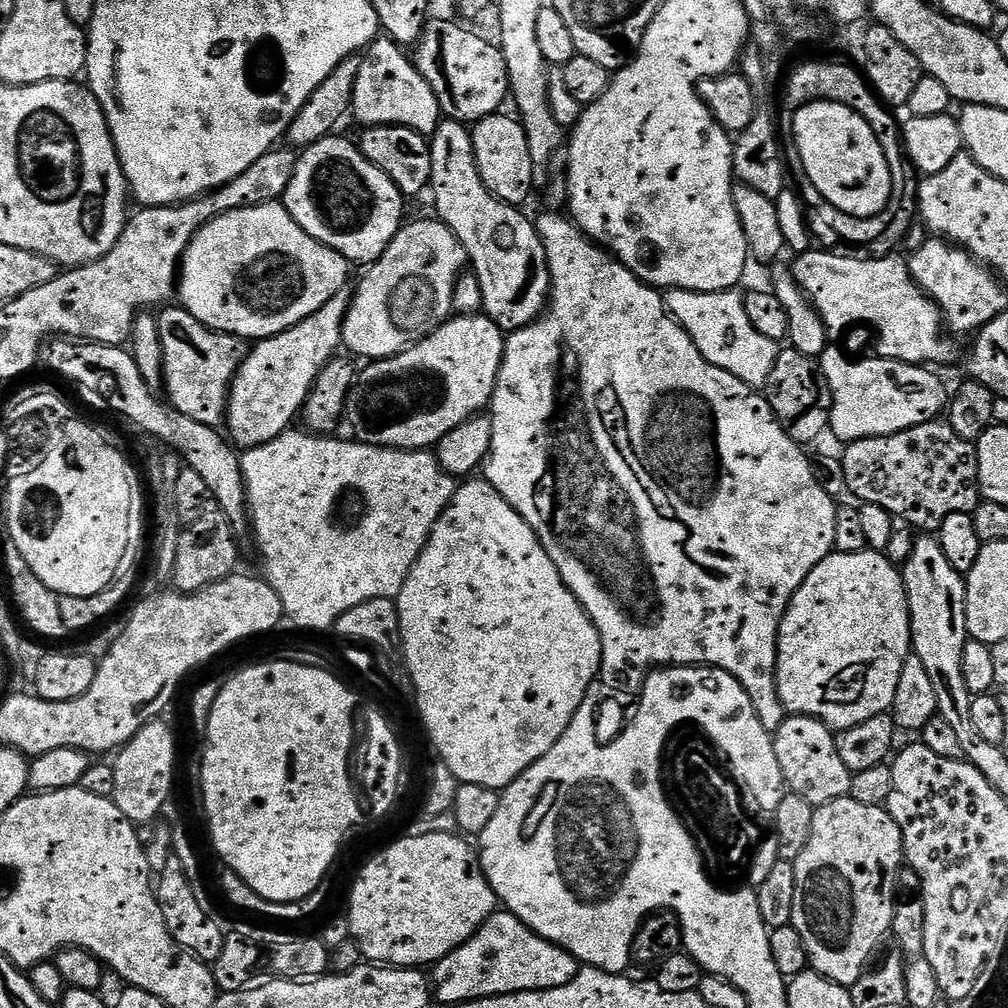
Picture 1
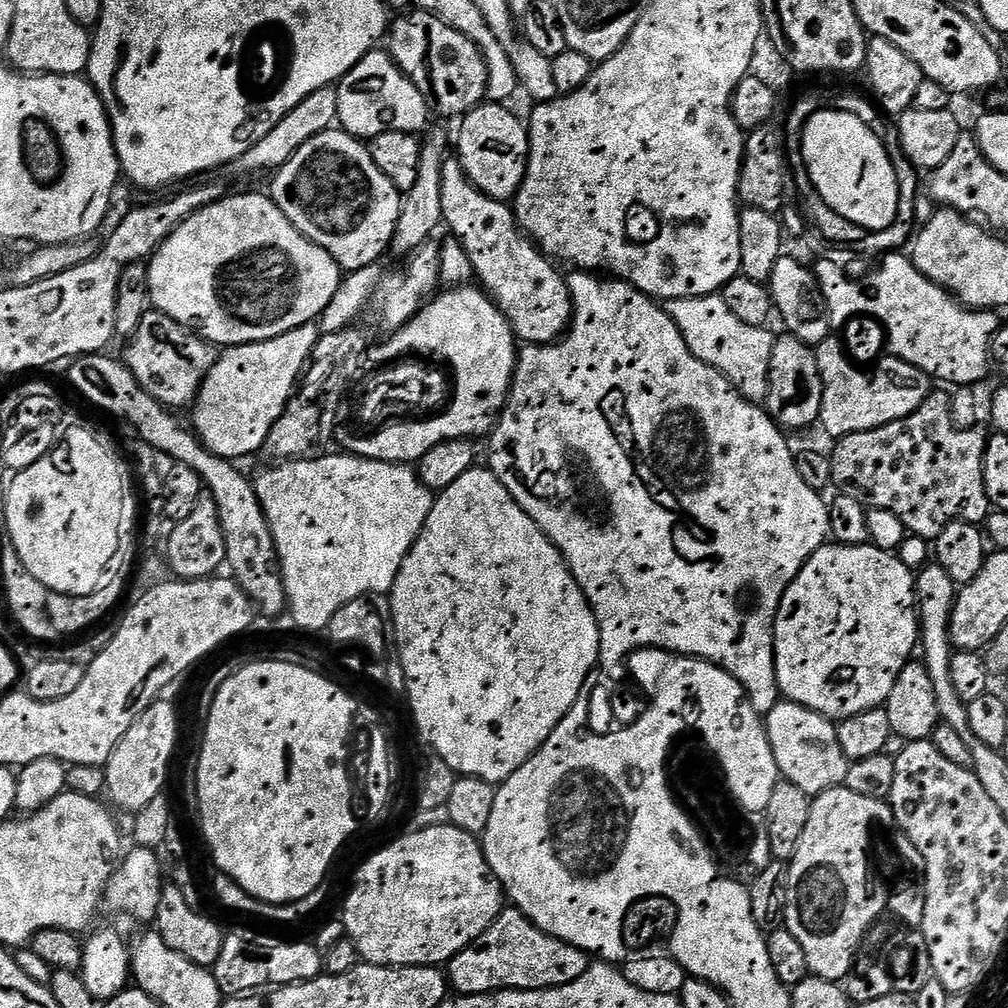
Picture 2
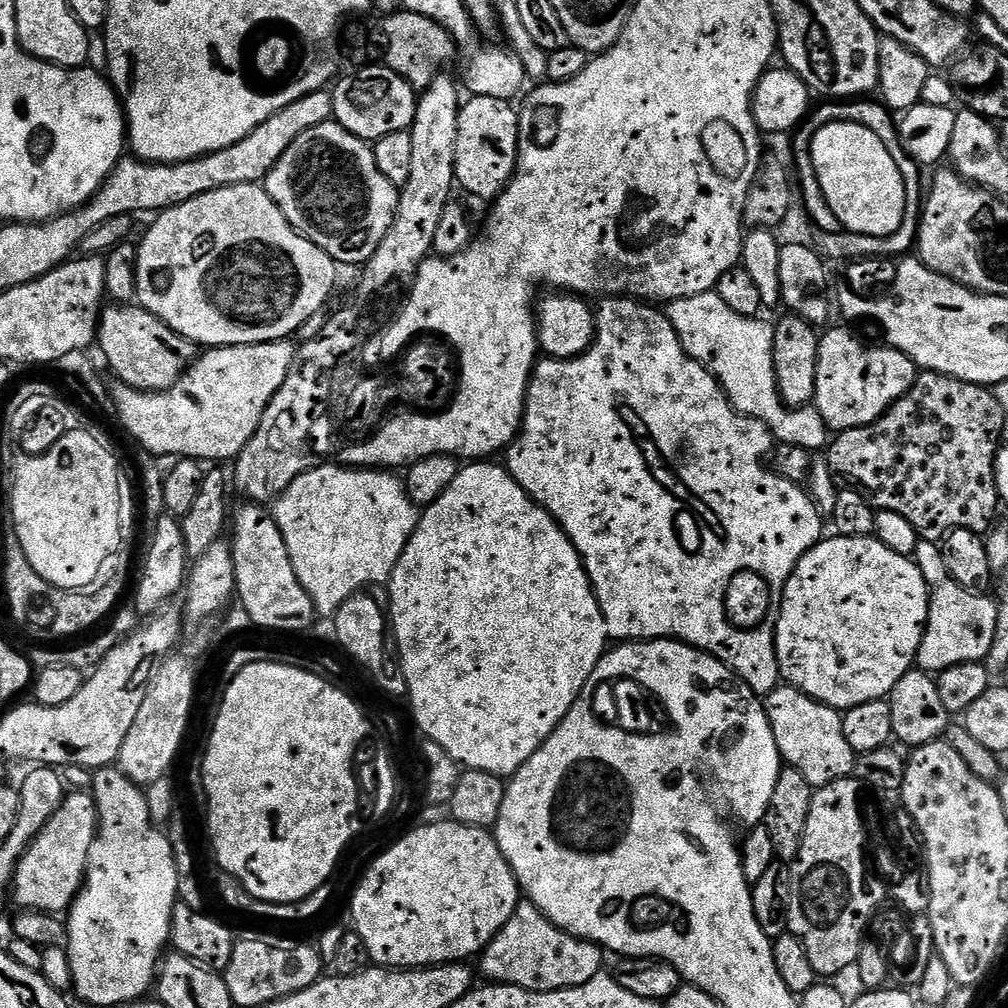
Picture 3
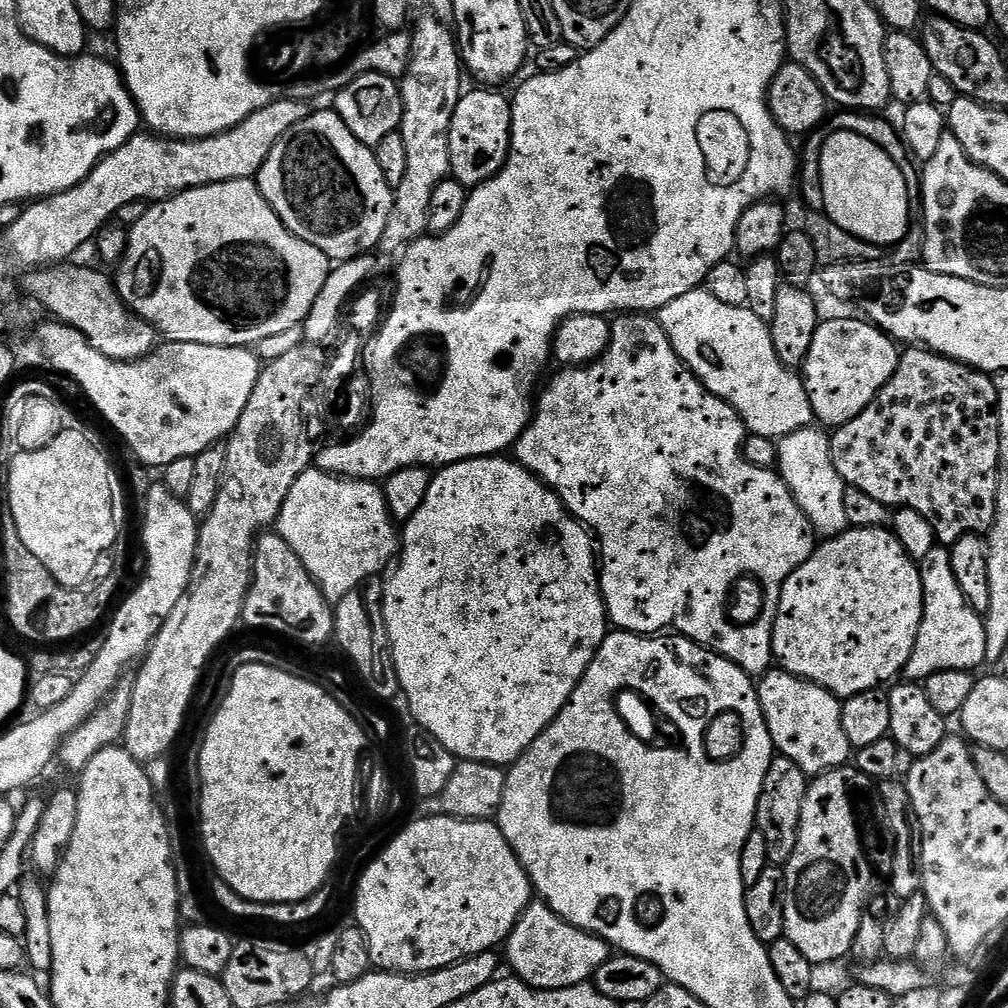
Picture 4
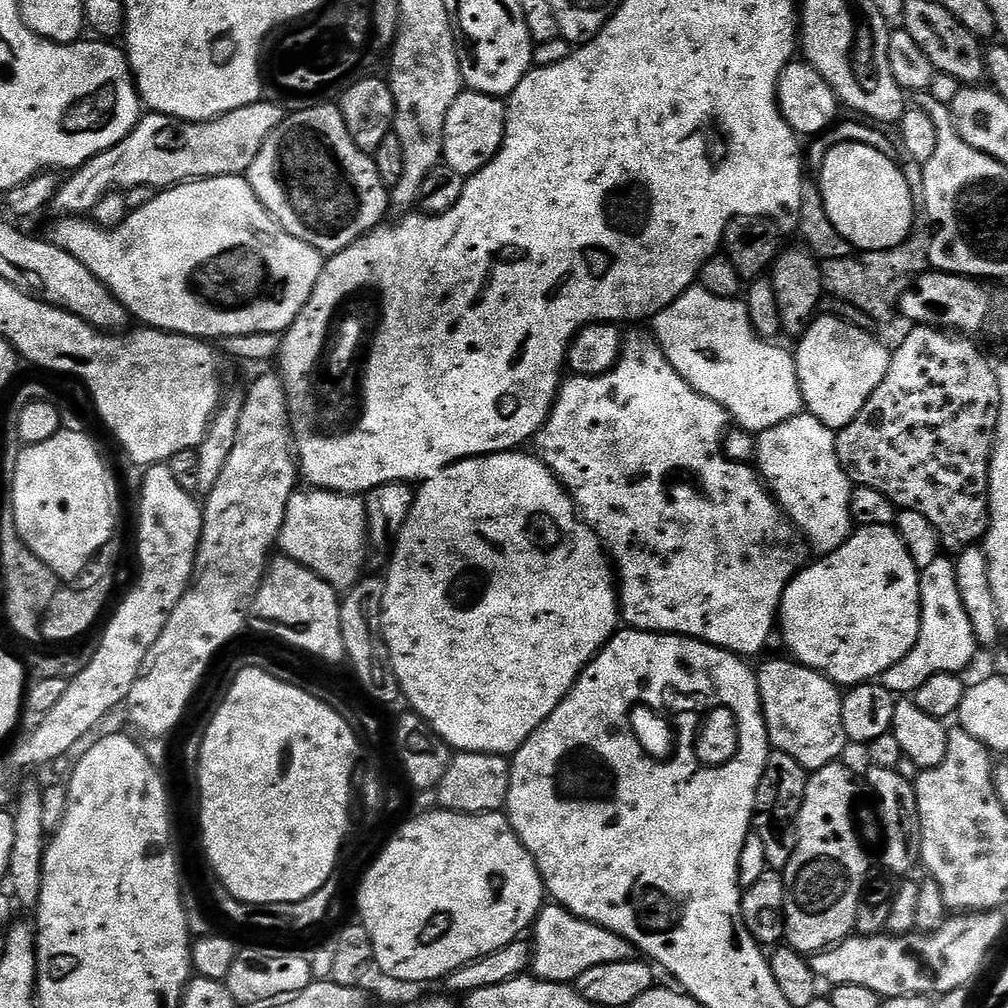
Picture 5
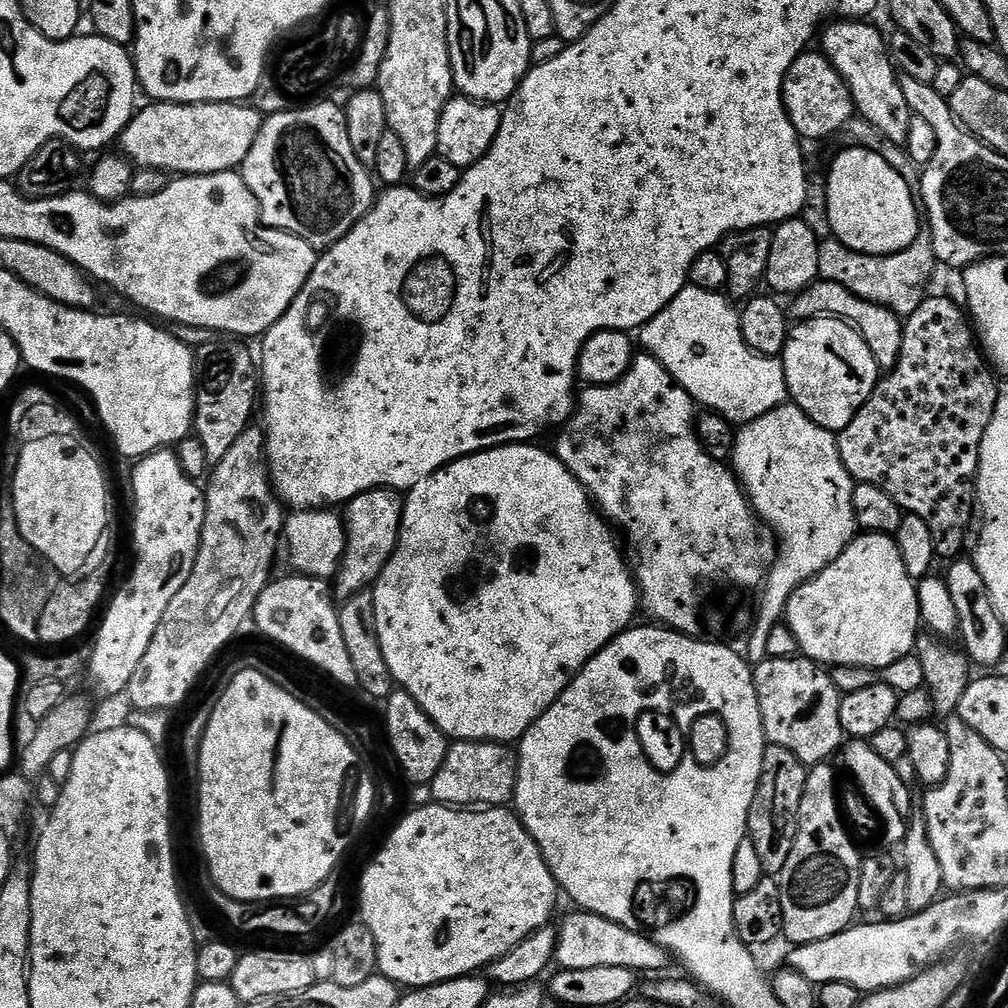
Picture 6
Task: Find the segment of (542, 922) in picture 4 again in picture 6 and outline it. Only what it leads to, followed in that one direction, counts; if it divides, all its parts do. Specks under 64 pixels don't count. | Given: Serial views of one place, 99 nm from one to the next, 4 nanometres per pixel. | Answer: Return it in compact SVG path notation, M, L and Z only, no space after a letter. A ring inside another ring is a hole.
M572 910L572 913L558 924L556 933L555 963L566 970L590 970L594 966L626 966L626 970L643 974L660 974L670 961L670 953L650 938L634 930L626 930L618 922L610 922L593 912Z

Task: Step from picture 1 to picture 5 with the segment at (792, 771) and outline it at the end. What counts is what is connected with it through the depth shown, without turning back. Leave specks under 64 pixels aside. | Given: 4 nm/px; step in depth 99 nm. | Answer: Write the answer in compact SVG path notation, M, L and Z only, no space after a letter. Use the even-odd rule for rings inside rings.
M791 658L768 660L758 668L760 705L768 731L769 745L790 754L809 773L841 759L850 741L842 726L842 692L821 672L810 670Z

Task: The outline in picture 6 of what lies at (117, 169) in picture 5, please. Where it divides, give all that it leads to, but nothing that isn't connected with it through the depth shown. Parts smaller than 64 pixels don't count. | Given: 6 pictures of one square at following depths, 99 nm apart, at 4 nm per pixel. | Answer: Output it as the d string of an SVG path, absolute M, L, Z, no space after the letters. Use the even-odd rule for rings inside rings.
M148 102L143 108L144 105L124 127L118 141L119 151L137 169L153 168L180 176L209 176L239 169L265 122L260 111L248 102Z

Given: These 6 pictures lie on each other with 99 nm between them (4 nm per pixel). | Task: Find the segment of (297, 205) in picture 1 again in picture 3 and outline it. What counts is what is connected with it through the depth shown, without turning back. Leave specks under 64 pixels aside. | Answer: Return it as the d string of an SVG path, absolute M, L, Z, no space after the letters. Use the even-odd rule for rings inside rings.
M335 119L322 126L314 126L314 130L306 130L306 134L294 138L290 150L286 150L286 154L278 158L274 170L270 170L266 187L270 198L293 228L314 242L314 246L326 250L326 254L330 254L330 258L340 266L363 266L367 263L390 230L400 201L397 188L383 176L382 170L378 170L371 147L337 124Z

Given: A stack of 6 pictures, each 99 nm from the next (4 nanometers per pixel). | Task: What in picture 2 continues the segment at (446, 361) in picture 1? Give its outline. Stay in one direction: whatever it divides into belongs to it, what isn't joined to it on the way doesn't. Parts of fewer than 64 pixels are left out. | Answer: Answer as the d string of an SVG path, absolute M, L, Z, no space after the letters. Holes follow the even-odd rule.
M479 287L450 288L433 296L412 319L412 323L404 325L402 335L408 342L415 341L417 338L440 336L438 347L447 356L452 356L452 360L456 360L456 372L460 372L460 396L456 396L456 408L452 408L452 412L448 412L444 420L436 420L436 424L408 424L408 428L388 428L381 432L364 434L361 440L353 442L350 448L351 455L361 456L367 460L412 466L442 442L472 440L477 438L476 436L487 437L495 428L497 420L500 419L500 413L504 411L504 405L508 402L508 391L512 388L512 375L516 373L518 355L518 337L501 312L500 305Z

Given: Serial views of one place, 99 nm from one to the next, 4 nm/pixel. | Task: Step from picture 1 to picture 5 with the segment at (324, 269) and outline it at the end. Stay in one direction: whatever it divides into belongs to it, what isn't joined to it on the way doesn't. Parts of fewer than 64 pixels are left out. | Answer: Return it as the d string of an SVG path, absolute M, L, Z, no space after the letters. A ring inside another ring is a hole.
M212 176L208 180L190 180L186 184L177 184L175 188L157 191L156 197L146 206L131 209L116 228L100 228L88 218L64 218L52 228L50 239L62 250L74 254L90 274L94 274L118 298L122 306L126 306L129 317L136 316L141 325L158 328L161 332L176 332L180 336L195 336L197 338L219 338L234 335L254 335L274 332L287 332L294 318L306 306L312 297L314 286L318 282L318 274L322 274L325 257L314 246L294 238L275 218L262 206L254 190L248 185L244 176Z

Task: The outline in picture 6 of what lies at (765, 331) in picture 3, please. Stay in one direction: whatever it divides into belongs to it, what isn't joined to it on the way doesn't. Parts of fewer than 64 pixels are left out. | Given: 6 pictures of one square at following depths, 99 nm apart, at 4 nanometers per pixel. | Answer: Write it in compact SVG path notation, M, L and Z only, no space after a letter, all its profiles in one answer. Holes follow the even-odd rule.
M685 286L664 309L639 329L638 344L644 347L641 349L647 355L658 358L658 362L666 366L670 375L692 395L701 409L711 410L733 426L743 426L754 418L762 418L762 414L770 414L770 410L789 399L783 359L763 356L748 345L746 338L742 338L737 305L727 295Z

